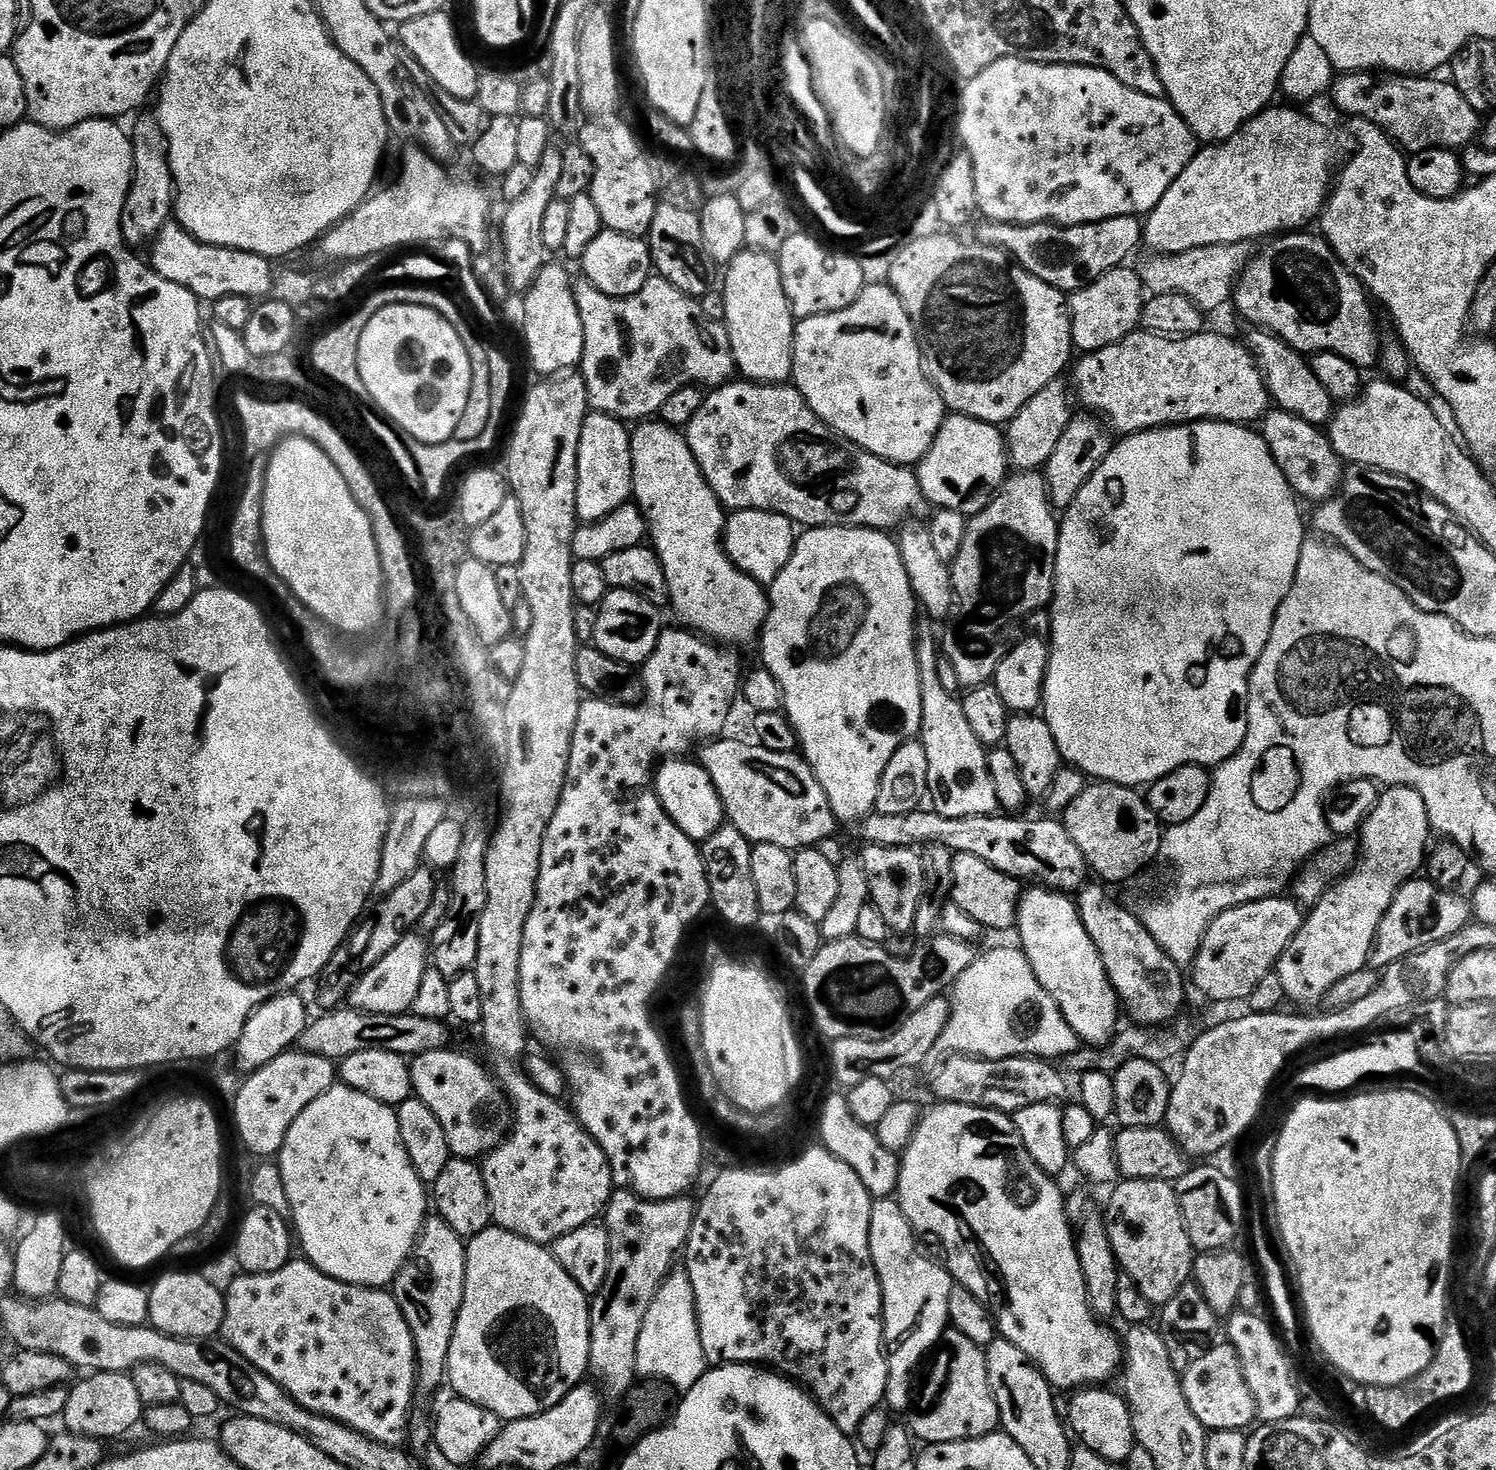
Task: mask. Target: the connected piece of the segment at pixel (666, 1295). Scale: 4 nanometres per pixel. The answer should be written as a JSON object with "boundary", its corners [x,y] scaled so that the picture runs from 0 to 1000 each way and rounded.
{"boundary":[[[452,864],[449,867],[445,869],[444,873],[441,874],[441,877],[439,878],[439,882],[434,891],[432,891],[432,897],[429,899],[429,907],[426,907],[425,932],[430,937],[446,939],[453,946],[459,946],[464,944],[471,936],[472,926],[465,899],[465,884],[459,865]]]}

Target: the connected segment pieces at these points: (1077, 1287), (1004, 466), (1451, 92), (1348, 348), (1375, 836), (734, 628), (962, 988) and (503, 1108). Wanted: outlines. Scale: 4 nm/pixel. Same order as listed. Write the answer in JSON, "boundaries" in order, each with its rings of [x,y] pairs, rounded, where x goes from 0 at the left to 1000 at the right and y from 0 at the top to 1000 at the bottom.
{"boundaries":[[[[626,750],[625,752],[626,754],[623,754],[620,757],[619,756],[614,760],[614,764],[612,766],[612,773],[610,776],[608,776],[608,780],[603,784],[603,788],[602,790],[602,806],[599,807],[598,813],[600,814],[602,818],[602,822],[606,826],[606,829],[609,831],[610,836],[613,839],[617,839],[618,838],[620,841],[626,841],[628,843],[628,846],[631,848],[631,852],[634,854],[634,857],[632,856],[632,862],[636,867],[636,870],[640,874],[646,878],[648,878],[651,880],[658,888],[660,888],[661,893],[663,894],[663,897],[666,899],[666,907],[670,911],[678,913],[678,916],[680,916],[680,918],[683,918],[683,921],[686,921],[690,924],[690,927],[695,931],[696,935],[700,937],[701,941],[703,942],[704,945],[709,946],[709,944],[717,944],[716,946],[724,946],[728,943],[738,943],[741,940],[741,938],[743,935],[748,934],[749,933],[750,929],[751,927],[751,918],[750,916],[750,912],[748,908],[745,909],[745,907],[741,904],[741,901],[740,900],[736,899],[733,895],[729,891],[727,888],[727,881],[726,880],[726,869],[723,869],[723,861],[721,859],[721,850],[719,850],[720,841],[718,840],[718,835],[717,838],[717,833],[714,829],[715,829],[715,825],[714,823],[714,820],[713,818],[713,813],[710,809],[706,806],[707,803],[704,801],[700,800],[697,796],[697,793],[694,793],[694,790],[691,790],[691,788],[689,788],[689,782],[686,782],[686,780],[683,777],[683,774],[680,771],[679,768],[678,761],[676,759],[672,758],[668,755],[664,755],[662,754],[654,754],[651,752],[642,752],[636,750]]],[[[638,282],[632,282],[622,306],[615,312],[612,322],[616,331],[618,341],[624,346],[640,347],[640,350],[648,352],[653,351],[654,348],[659,347],[659,344],[670,332],[671,327],[674,326],[675,314],[672,295],[666,289],[660,288],[654,284]]],[[[905,49],[894,52],[889,60],[892,72],[903,80],[922,86],[936,101],[944,105],[957,101],[976,102],[987,93],[989,78],[969,54],[941,50],[924,50],[921,54],[919,52],[917,49]]],[[[872,159],[856,160],[835,176],[826,194],[825,207],[837,222],[855,229],[870,241],[891,239],[906,250],[919,251],[924,229],[920,227],[915,199],[890,171],[887,163],[869,160]]],[[[928,535],[923,538],[922,544],[917,550],[914,559],[908,567],[908,577],[910,582],[900,596],[880,614],[879,618],[872,622],[872,629],[868,633],[865,641],[853,655],[852,663],[857,665],[857,673],[862,681],[866,683],[880,683],[886,680],[888,674],[900,663],[909,661],[915,655],[917,643],[920,641],[921,630],[929,619],[929,614],[934,608],[936,603],[947,595],[953,590],[953,580],[956,577],[956,561],[953,546],[944,536]]],[[[430,287],[422,292],[422,297],[422,337],[428,344],[428,348],[433,354],[433,365],[434,365],[435,372],[439,373],[440,380],[443,382],[443,388],[445,390],[447,397],[447,404],[448,406],[448,414],[452,416],[452,419],[455,425],[461,429],[465,429],[471,433],[481,437],[484,439],[493,439],[492,438],[503,437],[509,432],[511,424],[513,421],[513,407],[511,399],[508,398],[506,395],[501,393],[498,389],[493,389],[491,384],[487,382],[487,378],[483,372],[483,344],[481,340],[476,337],[475,330],[471,329],[469,320],[465,318],[464,309],[460,307],[460,297],[455,295],[453,292],[445,290],[441,287]]],[[[681,644],[677,645],[666,645],[664,648],[653,650],[652,654],[648,657],[648,660],[646,660],[639,666],[638,669],[635,673],[635,682],[636,684],[636,690],[632,697],[632,701],[630,701],[630,706],[627,706],[626,710],[626,716],[634,716],[633,717],[638,717],[640,718],[651,718],[656,721],[672,721],[672,720],[678,720],[678,718],[689,718],[701,722],[708,722],[709,720],[715,718],[723,713],[723,709],[718,703],[718,701],[715,701],[715,698],[713,695],[713,693],[709,689],[707,683],[701,681],[699,673],[697,673],[697,671],[694,668],[694,665],[691,665],[691,660],[689,657],[689,654],[684,649]]],[[[301,715],[283,716],[275,722],[275,741],[277,748],[285,750],[293,758],[293,763],[301,774],[303,787],[323,788],[340,775],[344,764],[342,752],[324,724],[324,727],[320,722]]]]}

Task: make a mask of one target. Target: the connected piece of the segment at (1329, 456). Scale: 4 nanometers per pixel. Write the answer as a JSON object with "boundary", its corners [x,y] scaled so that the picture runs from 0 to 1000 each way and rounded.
{"boundary":[[[850,279],[844,286],[844,296],[852,314],[854,314],[857,322],[860,322],[860,328],[862,328],[870,341],[884,341],[895,335],[900,316],[880,289],[870,287],[870,284],[862,280]]]}

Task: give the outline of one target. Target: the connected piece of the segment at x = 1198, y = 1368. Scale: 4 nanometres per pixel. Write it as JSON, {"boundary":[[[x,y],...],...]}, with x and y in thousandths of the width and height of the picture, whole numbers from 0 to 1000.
{"boundary":[[[820,913],[811,914],[791,931],[790,941],[793,954],[795,954],[795,959],[798,959],[798,965],[801,965],[801,967],[803,967],[806,973],[828,974],[836,972],[840,968],[841,964],[838,948],[836,948],[836,943],[833,940],[830,927],[823,914]]]}

